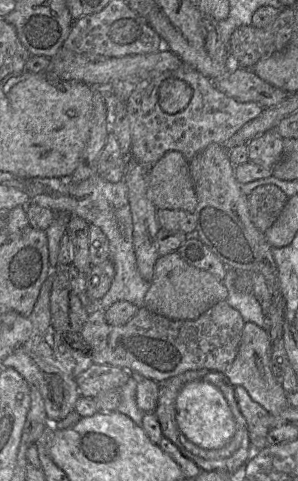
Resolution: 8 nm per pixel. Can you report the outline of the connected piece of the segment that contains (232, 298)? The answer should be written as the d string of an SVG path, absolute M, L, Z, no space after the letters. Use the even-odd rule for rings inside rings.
M227 268L223 284L228 290L226 301L237 310L245 323L253 322L260 328L268 330L266 317L262 311L262 307L253 293L242 293L235 288L235 279L238 272L234 269Z

